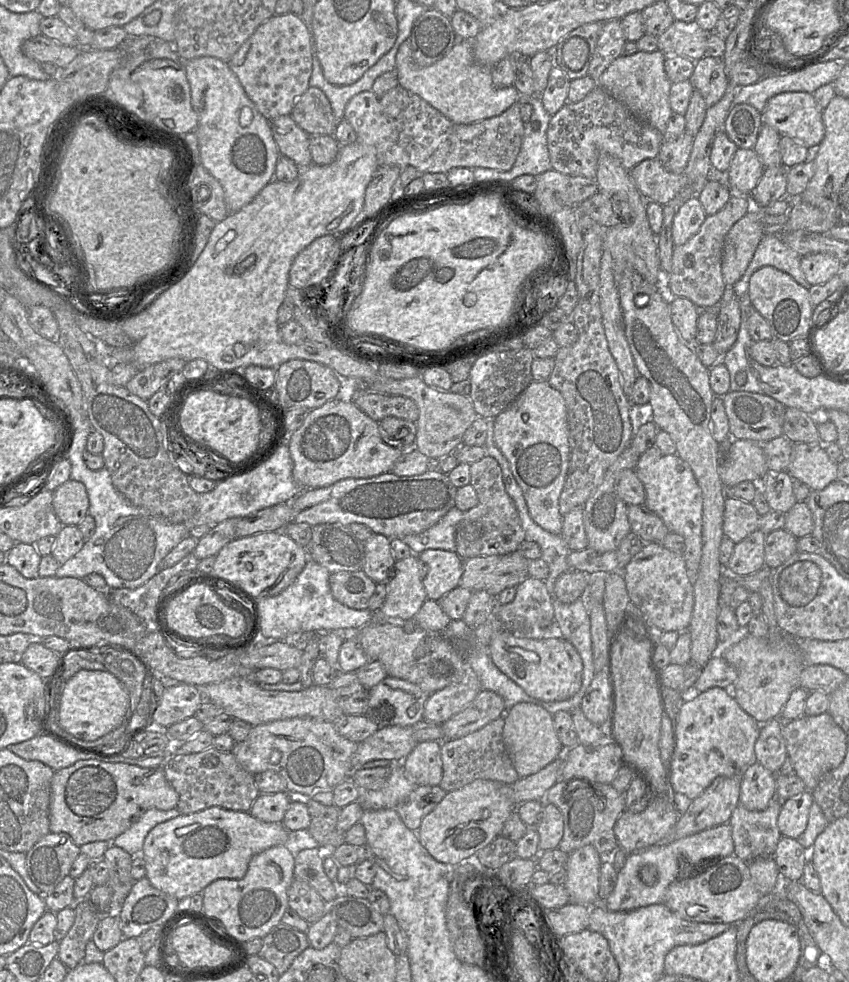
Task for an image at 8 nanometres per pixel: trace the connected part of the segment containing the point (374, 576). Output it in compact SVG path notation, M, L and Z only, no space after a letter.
M374 533L364 543L364 564L362 570L376 584L387 583L390 571L394 571L396 558L391 549L391 539Z

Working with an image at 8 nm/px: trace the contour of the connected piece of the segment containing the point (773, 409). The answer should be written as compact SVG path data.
M729 391L723 397L732 439L765 443L783 435L786 407L759 393Z

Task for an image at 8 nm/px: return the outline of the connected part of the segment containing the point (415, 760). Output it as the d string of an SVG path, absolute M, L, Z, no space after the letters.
M432 740L417 743L400 764L416 785L439 785L443 773L441 742Z

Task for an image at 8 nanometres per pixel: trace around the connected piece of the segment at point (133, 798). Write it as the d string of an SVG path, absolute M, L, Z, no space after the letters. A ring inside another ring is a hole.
M96 758L79 760L54 773L51 782L50 832L67 833L78 846L94 841L113 841L147 810L171 810L177 807L178 801L179 795L167 781L162 767L143 768L124 762L104 762Z

